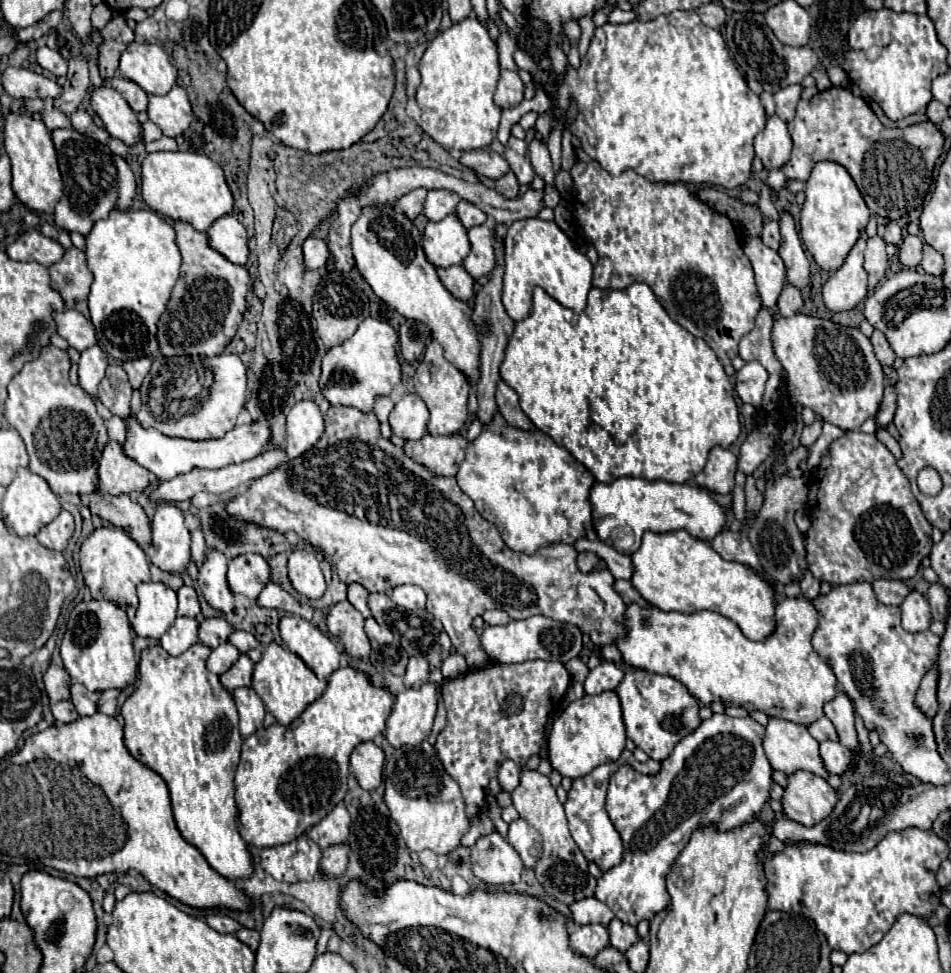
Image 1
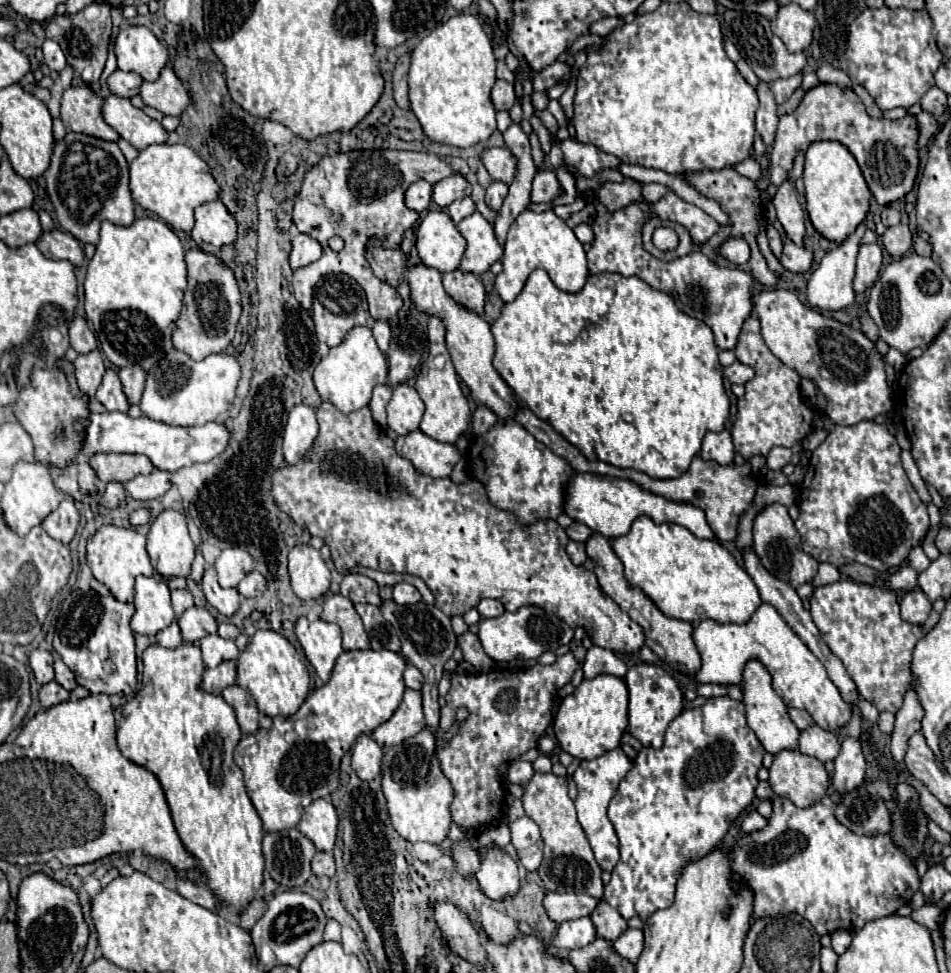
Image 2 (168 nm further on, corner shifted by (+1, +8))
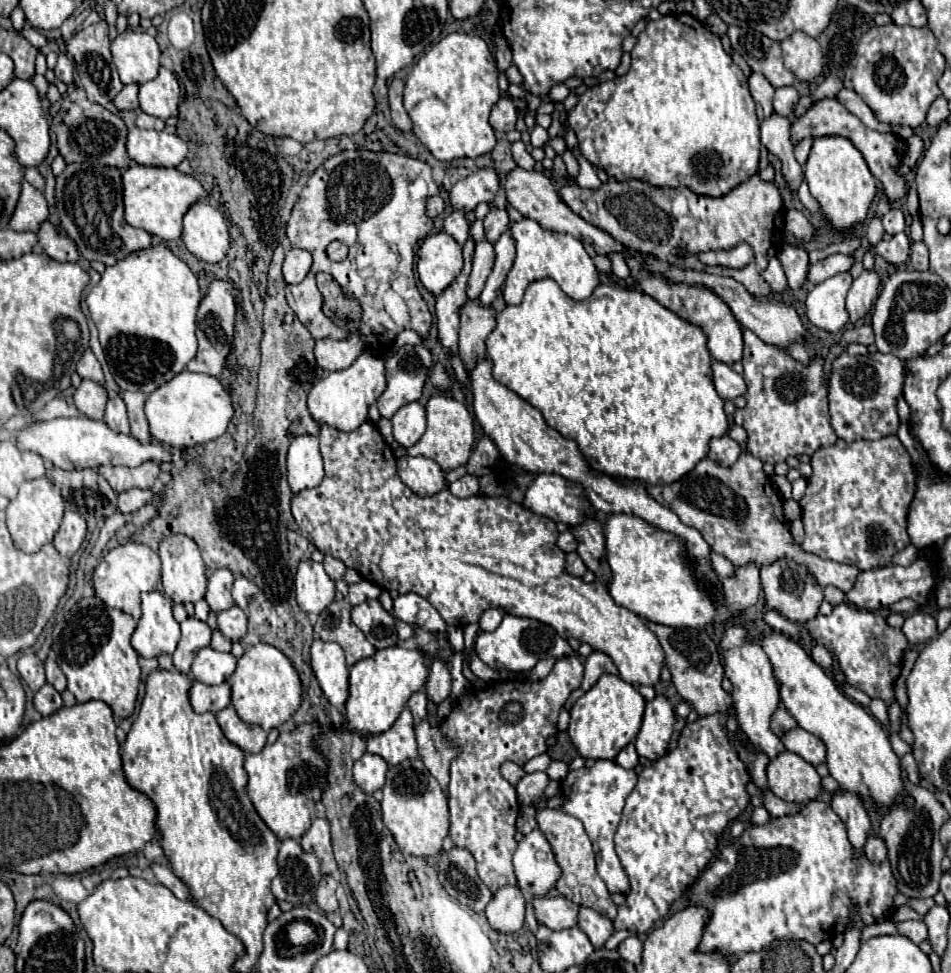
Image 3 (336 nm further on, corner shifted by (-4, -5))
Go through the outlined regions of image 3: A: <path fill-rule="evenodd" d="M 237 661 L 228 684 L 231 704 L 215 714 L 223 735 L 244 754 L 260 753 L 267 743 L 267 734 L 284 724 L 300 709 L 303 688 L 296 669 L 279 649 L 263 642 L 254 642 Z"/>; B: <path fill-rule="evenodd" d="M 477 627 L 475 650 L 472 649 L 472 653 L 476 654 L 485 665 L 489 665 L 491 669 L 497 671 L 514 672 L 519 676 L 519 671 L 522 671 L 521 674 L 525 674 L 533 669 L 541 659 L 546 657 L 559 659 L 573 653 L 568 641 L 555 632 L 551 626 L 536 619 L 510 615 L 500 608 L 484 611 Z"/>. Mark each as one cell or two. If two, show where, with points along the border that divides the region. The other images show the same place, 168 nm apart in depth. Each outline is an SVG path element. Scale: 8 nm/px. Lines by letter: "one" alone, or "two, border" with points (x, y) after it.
A: two, border (230, 706), (243, 721), (258, 724), (267, 733)
B: two, border (506, 613), (493, 630), (485, 631), (478, 629)

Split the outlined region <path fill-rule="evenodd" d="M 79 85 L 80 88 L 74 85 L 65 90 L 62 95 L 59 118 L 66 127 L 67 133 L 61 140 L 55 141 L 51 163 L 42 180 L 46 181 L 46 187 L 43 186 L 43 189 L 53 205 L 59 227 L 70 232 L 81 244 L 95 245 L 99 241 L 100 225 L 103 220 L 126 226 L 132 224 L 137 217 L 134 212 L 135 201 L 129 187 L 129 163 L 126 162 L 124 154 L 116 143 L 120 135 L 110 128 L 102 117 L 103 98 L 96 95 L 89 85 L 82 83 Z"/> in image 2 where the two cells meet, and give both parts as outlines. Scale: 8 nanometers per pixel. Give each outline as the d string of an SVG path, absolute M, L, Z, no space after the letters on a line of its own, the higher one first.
M82 83L79 85L80 88L77 88L78 85L74 85L65 90L61 98L59 118L62 120L64 127L66 127L66 131L89 134L89 136L101 138L102 140L117 142L120 139L120 135L113 128L110 128L102 117L101 104L103 98L100 95L96 95L89 85Z
M67 132L61 140L55 141L50 166L42 177L43 182L46 181L43 189L53 205L59 227L70 232L81 244L95 245L99 241L103 220L126 226L137 218L126 161L116 142L89 134Z

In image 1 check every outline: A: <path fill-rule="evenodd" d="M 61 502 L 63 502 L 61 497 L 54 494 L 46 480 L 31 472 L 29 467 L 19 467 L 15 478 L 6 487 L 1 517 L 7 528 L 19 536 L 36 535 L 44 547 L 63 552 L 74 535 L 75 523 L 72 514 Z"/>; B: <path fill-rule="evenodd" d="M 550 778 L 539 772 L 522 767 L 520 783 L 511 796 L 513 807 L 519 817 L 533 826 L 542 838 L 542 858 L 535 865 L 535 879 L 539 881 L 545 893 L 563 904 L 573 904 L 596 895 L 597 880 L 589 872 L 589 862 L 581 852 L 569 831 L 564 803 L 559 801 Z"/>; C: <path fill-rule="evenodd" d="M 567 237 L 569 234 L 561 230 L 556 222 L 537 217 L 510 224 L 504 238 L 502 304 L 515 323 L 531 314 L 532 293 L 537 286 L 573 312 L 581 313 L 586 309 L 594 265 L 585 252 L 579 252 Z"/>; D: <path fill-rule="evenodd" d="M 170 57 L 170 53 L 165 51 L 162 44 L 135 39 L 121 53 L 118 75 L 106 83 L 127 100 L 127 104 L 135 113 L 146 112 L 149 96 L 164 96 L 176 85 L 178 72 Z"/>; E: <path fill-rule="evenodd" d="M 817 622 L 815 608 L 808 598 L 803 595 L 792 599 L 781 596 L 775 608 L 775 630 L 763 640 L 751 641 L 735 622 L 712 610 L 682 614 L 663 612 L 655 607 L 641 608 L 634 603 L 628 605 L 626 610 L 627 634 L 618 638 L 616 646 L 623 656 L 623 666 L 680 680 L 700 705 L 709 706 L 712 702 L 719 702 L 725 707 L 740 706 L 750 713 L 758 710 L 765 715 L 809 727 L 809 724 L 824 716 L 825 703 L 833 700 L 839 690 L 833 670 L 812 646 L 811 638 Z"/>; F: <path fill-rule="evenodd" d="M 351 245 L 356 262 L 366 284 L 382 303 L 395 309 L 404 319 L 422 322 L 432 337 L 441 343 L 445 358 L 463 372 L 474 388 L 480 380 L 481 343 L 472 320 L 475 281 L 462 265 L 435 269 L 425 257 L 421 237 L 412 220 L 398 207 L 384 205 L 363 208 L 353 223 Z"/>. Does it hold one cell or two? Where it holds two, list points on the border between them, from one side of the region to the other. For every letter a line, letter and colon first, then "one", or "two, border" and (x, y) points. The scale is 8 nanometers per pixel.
A: two, border (64, 507), (50, 521), (35, 534)
B: one
C: one
D: two, border (117, 76), (134, 81), (149, 95)
E: one
F: two, border (436, 269), (436, 274), (441, 283), (457, 298), (470, 303)

